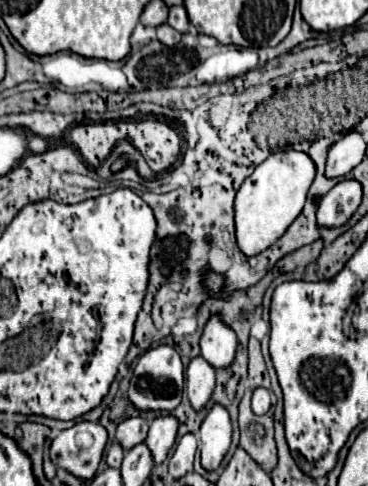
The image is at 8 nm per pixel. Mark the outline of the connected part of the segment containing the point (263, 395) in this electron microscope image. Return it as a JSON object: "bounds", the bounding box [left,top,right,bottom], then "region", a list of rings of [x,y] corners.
{"bounds":[253,388,271,414],"region":[[[257,388],[253,392],[253,412],[255,414],[267,414],[269,412],[269,406],[271,406],[271,398],[269,398],[269,390],[263,390],[263,388]]]}

